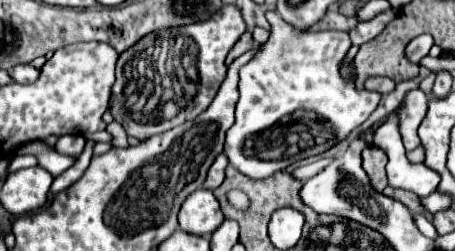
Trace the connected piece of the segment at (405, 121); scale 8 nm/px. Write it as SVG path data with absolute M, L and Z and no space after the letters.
M411 90L405 96L403 104L399 106L399 118L401 118L399 128L401 128L405 150L415 150L419 146L417 128L425 114L427 114L427 96L421 90Z

